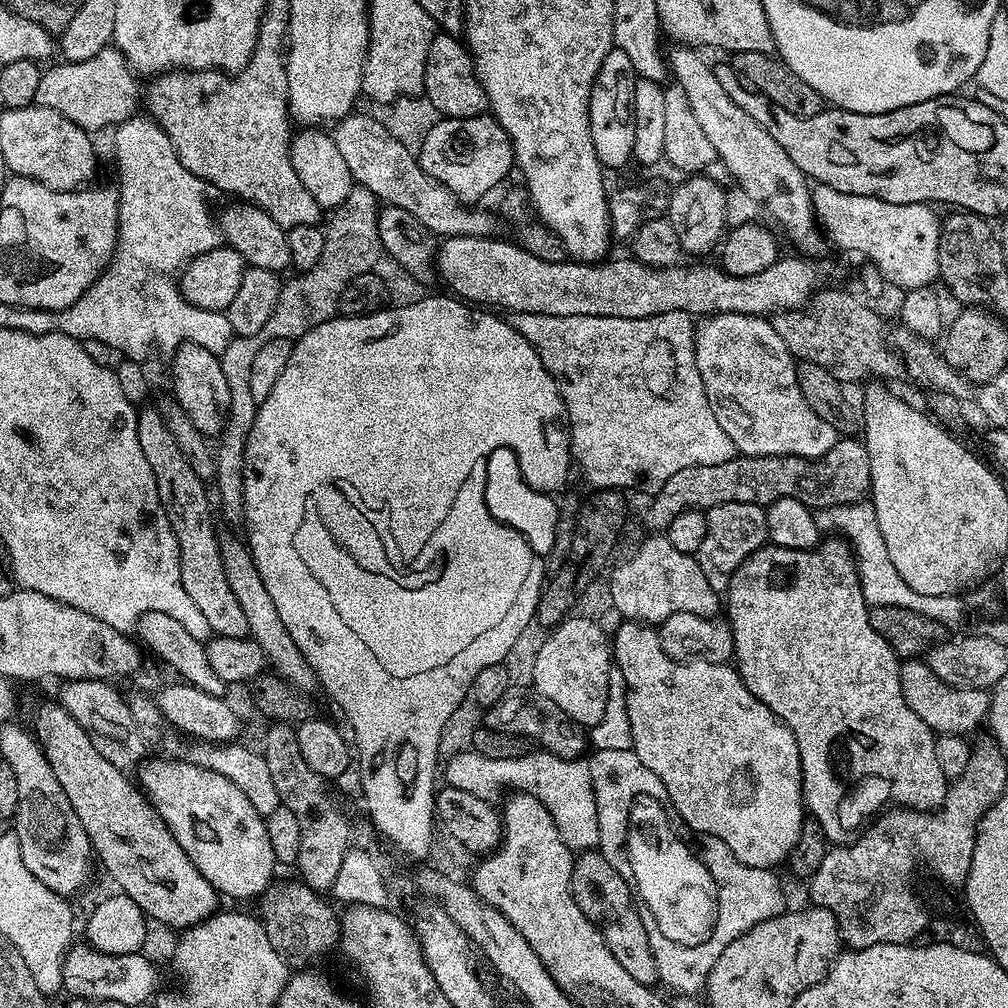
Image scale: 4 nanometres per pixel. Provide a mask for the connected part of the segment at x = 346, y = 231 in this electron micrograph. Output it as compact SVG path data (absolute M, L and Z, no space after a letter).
M354 186L350 194L346 194L346 202L331 209L332 216L326 220L324 228L324 249L322 258L310 269L301 271L292 281L285 283L280 289L278 306L274 306L274 314L270 314L270 322L258 330L256 336L233 335L224 352L219 353L222 375L226 377L226 386L230 386L232 411L228 413L228 421L224 423L224 431L218 437L214 452L217 457L236 456L243 458L246 454L246 438L250 434L250 426L254 426L258 402L254 394L250 394L250 366L254 366L254 357L267 340L286 338L297 341L305 336L314 326L333 319L340 307L342 290L358 274L373 271L382 257L380 235L378 234L378 201L370 190Z

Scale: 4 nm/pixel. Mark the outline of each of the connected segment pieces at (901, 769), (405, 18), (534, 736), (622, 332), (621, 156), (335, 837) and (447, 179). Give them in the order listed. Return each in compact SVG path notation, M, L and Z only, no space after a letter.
M839 539L829 540L832 540L829 544L824 542L811 550L790 550L775 546L759 548L753 556L746 558L746 562L742 562L742 566L738 566L738 570L730 578L726 593L728 599L726 619L732 628L734 638L734 667L739 672L746 690L750 690L754 698L761 700L788 727L790 734L794 734L794 742L798 742L802 774L800 790L804 794L805 809L810 813L811 819L819 824L821 833L829 841L832 839L833 845L847 845L857 835L856 828L863 829L865 827L863 824L875 812L882 811L888 799L892 799L896 804L905 804L908 808L916 808L912 810L920 814L928 814L939 809L944 799L948 797L950 780L944 776L938 764L935 753L936 733L930 730L930 726L926 726L926 722L922 722L922 718L918 718L918 714L914 714L914 710L910 710L910 706L906 706L906 698L902 698L901 657L896 655L890 642L886 642L886 638L882 638L882 634L877 634L874 626L870 626L868 617L870 605L865 602L860 589L856 561L851 551Z
M384 12L384 28L380 26L380 36L374 38L374 54L368 54L364 64L361 93L388 106L401 99L400 84L406 80L406 86L402 86L402 98L419 97L424 89L426 54L437 31L432 18L428 19L428 36L424 36L424 24L412 20L408 12Z
M509 687L494 706L485 709L483 725L488 729L498 730L499 733L525 736L558 757L565 757L567 760L579 759L585 753L584 746L586 748L586 738L583 733L580 734L579 725L573 723L550 699L534 688L528 688Z
M667 312L666 314L658 314L650 318L614 318L614 317L596 317L596 316L574 316L574 317L552 317L550 314L538 313L515 313L511 317L510 323L512 327L518 330L518 334L522 334L526 338L526 342L530 342L530 346L534 346L534 350L538 354L538 358L542 358L542 366L546 366L549 374L556 379L556 385L560 387L560 397L564 399L564 411L568 417L568 426L572 438L572 454L575 463L580 464L580 468L584 471L584 476L593 485L596 490L625 490L624 488L637 488L640 492L648 492L647 494L655 494L659 492L660 487L666 482L670 482L670 478L674 474L678 474L678 470L686 470L690 466L718 466L718 462L726 462L737 455L734 442L730 442L730 438L726 434L726 430L722 430L722 426L718 426L718 418L714 418L714 410L710 410L710 402L706 398L706 390L702 386L702 374L698 374L698 366L696 365L696 333L697 329L692 328L694 323L693 317L686 312Z
M613 46L602 58L602 66L592 83L590 90L590 106L588 121L590 122L590 138L594 142L594 150L598 154L601 165L605 169L620 168L627 160L633 159L634 146L634 90L638 77L634 66L630 66L630 58L622 54L622 50Z
M272 722L267 726L269 728L264 732L262 747L267 769L274 778L281 805L294 810L294 818L298 818L302 826L302 850L298 850L295 862L295 867L300 868L299 879L315 892L327 893L338 876L344 856L350 849L348 820L336 809L336 804L328 793L329 781L314 774L314 770L306 766L306 758L302 758L302 750L298 750L295 727L279 722Z
M491 114L474 118L458 118L457 120L437 119L436 123L429 127L428 133L418 145L418 159L420 169L425 174L445 184L458 199L465 202L479 201L476 200L479 196L484 196L491 188L498 187L507 178L508 171L513 171L514 168L512 139L508 137L507 130Z

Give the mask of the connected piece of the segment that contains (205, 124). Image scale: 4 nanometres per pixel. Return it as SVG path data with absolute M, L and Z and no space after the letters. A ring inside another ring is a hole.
M255 49L250 62L235 75L215 70L173 70L155 80L148 88L147 111L170 138L186 170L213 189L221 188L232 196L240 196L236 198L241 201L255 204L286 230L321 223L322 210L310 190L302 186L288 153L290 118L282 118L282 110L274 110L274 98L264 92L262 52ZM246 110L266 110L272 120L278 118L278 126L252 128L246 122Z

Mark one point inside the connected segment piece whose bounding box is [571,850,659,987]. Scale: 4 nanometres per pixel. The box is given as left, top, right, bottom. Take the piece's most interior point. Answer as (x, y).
(605, 896)

